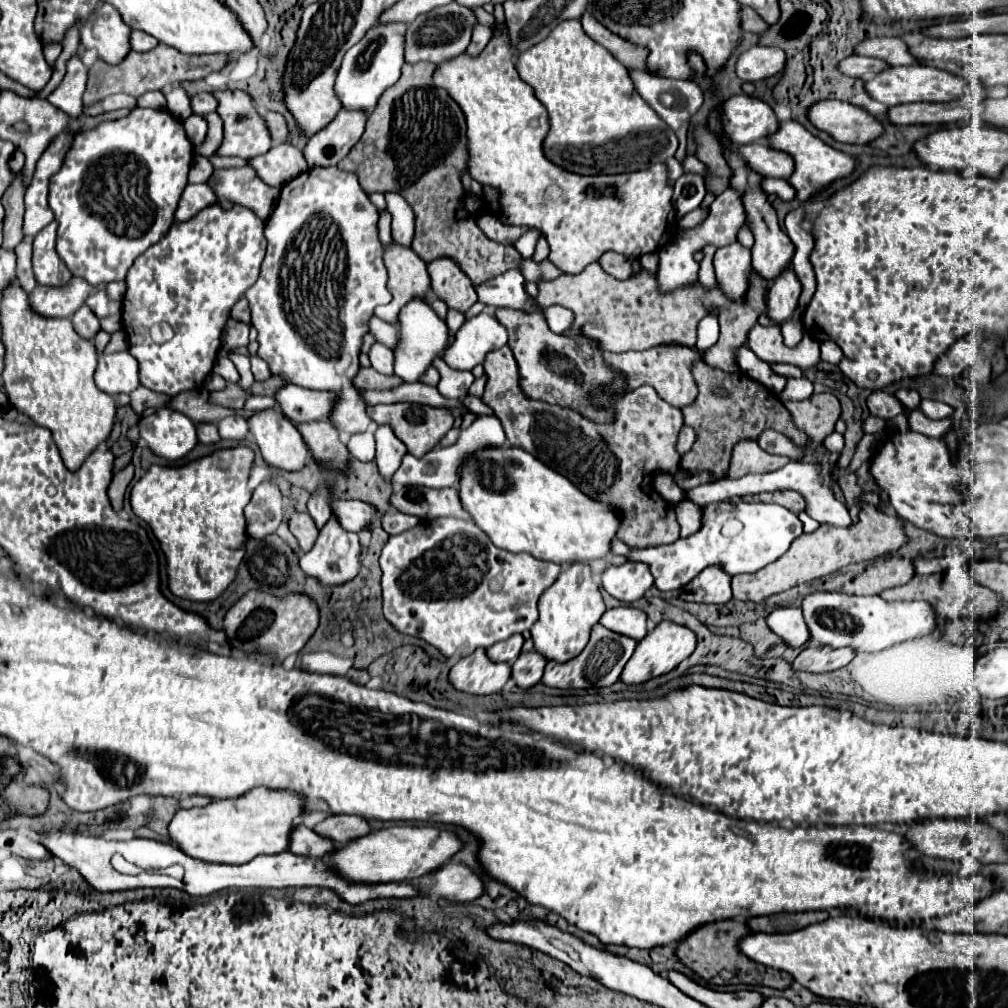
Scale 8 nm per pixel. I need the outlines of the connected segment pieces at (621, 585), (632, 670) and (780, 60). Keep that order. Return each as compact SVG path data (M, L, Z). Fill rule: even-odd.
M624 562L622 566L608 566L600 576L600 584L610 596L622 602L634 602L654 580L644 562Z
M662 620L652 632L648 632L636 646L632 658L626 662L624 670L622 670L622 680L626 684L642 684L648 678L660 676L668 670L672 670L674 666L678 666L684 658L688 658L692 654L692 650L696 648L696 634L692 630L688 630L682 624L670 622L670 620Z
M752 46L736 60L736 72L746 82L756 82L778 74L784 68L784 50L776 46Z

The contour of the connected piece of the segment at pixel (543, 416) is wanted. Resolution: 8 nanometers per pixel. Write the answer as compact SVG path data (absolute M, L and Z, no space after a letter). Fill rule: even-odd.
M508 346L486 354L484 372L488 374L488 384L482 400L500 418L508 442L524 448L558 474L566 476L592 500L612 510L622 510L620 530L616 532L618 540L630 548L648 548L672 544L680 538L674 506L668 504L666 508L666 500L654 492L652 486L654 472L672 472L680 456L696 442L696 430L686 424L682 426L682 412L678 408L664 402L652 386L640 386L616 402L614 424L594 424L574 410L528 398L520 388L518 364Z

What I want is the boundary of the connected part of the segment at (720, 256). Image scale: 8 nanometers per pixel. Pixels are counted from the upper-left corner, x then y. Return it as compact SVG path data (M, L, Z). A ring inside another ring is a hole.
M738 242L718 248L718 252L714 254L714 270L718 284L728 300L746 300L752 272L750 249L744 248Z

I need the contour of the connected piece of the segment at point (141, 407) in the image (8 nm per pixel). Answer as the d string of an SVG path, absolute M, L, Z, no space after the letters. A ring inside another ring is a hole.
M138 386L132 394L130 394L130 404L132 404L132 408L134 408L134 412L141 418L144 410L149 407L159 408L167 406L170 401L170 397L153 392L152 390L148 390L148 388L144 388L144 386Z

